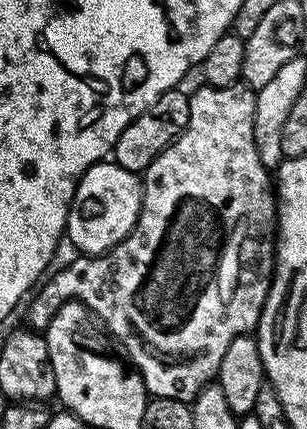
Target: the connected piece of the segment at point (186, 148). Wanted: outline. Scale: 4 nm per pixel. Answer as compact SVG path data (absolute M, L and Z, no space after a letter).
M241 83L227 88L201 87L190 96L188 126L154 159L152 166L148 166L141 177L142 205L133 230L109 252L101 252L98 256L75 255L75 260L67 268L60 269L54 277L51 275L33 293L34 301L31 302L30 309L26 312L27 318L30 319L29 327L34 330L44 330L56 314L56 310L60 310L60 306L64 306L70 300L80 300L87 313L95 317L98 315L102 319L103 326L116 339L122 340L127 354L130 355L129 363L133 371L139 372L142 376L144 386L151 397L176 398L187 402L193 401L194 397L217 377L220 361L224 359L230 343L237 336L253 333L257 329L258 320L262 317L262 311L270 293L270 282L276 263L276 217L278 214L276 188L272 183L271 169L266 168L264 162L260 162L260 154L256 154L256 142L252 138L255 93Z

